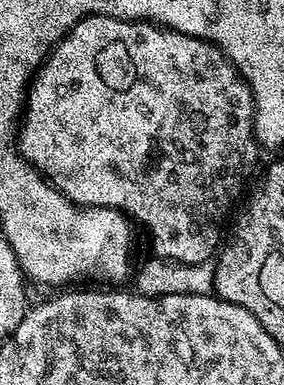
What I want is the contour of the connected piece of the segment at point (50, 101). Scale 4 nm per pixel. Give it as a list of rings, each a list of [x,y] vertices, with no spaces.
[[[85,16],[54,46],[44,64],[37,69],[37,75],[29,85],[16,145],[22,158],[32,164],[72,204],[82,208],[114,208],[124,212],[140,227],[142,224],[146,234],[149,235],[149,244],[153,247],[154,257],[174,260],[180,264],[204,264],[214,259],[223,240],[223,229],[234,211],[233,203],[236,202],[249,171],[257,164],[259,145],[253,131],[254,115],[253,91],[249,88],[249,83],[238,74],[237,67],[210,40],[200,40],[176,32],[174,28],[162,28],[144,20],[120,20],[114,16]]]

